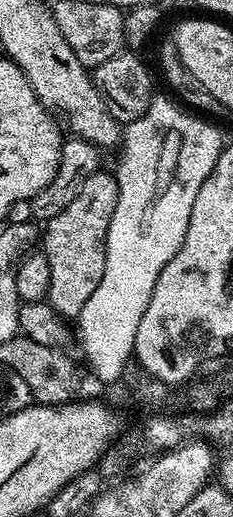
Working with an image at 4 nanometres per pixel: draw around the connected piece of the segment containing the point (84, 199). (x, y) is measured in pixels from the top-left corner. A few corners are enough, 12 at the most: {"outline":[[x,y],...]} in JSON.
{"outline":[[100,168],[41,231],[51,308],[77,319],[104,276],[119,179]]}

